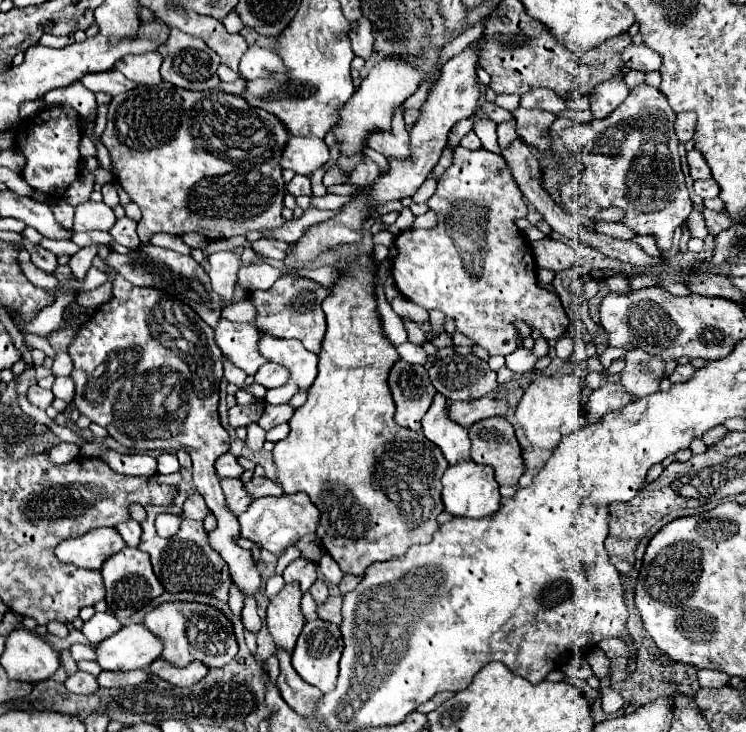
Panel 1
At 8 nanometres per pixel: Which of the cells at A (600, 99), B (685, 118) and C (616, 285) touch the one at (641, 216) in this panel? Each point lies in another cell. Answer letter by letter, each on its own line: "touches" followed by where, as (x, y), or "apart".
A: touches (614, 109)
B: touches (674, 129)
C: apart

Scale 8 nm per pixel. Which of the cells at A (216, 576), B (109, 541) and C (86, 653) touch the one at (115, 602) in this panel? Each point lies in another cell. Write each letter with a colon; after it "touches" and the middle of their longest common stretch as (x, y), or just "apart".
A: touches (152, 567)
B: touches (112, 555)
C: apart

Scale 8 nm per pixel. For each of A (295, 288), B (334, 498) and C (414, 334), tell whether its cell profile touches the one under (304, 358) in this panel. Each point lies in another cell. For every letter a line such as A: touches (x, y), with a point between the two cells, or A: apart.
A: touches (291, 338)
B: touches (316, 373)
C: apart

